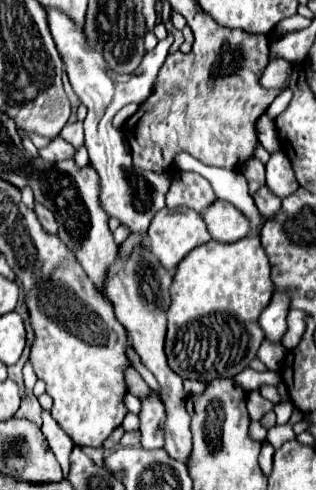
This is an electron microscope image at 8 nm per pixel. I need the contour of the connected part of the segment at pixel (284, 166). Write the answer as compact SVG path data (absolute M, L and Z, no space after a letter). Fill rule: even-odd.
M282 149L272 153L270 161L266 163L266 185L282 199L292 195L300 187L292 169L292 163Z

